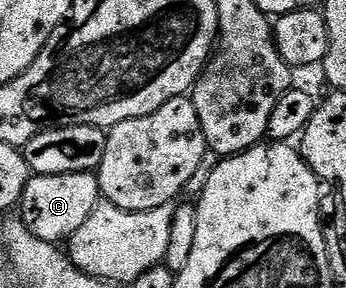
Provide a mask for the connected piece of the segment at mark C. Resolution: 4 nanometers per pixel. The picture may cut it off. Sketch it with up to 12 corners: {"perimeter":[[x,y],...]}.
{"perimeter":[[96,172],[29,175],[19,219],[59,245],[101,203]]}

